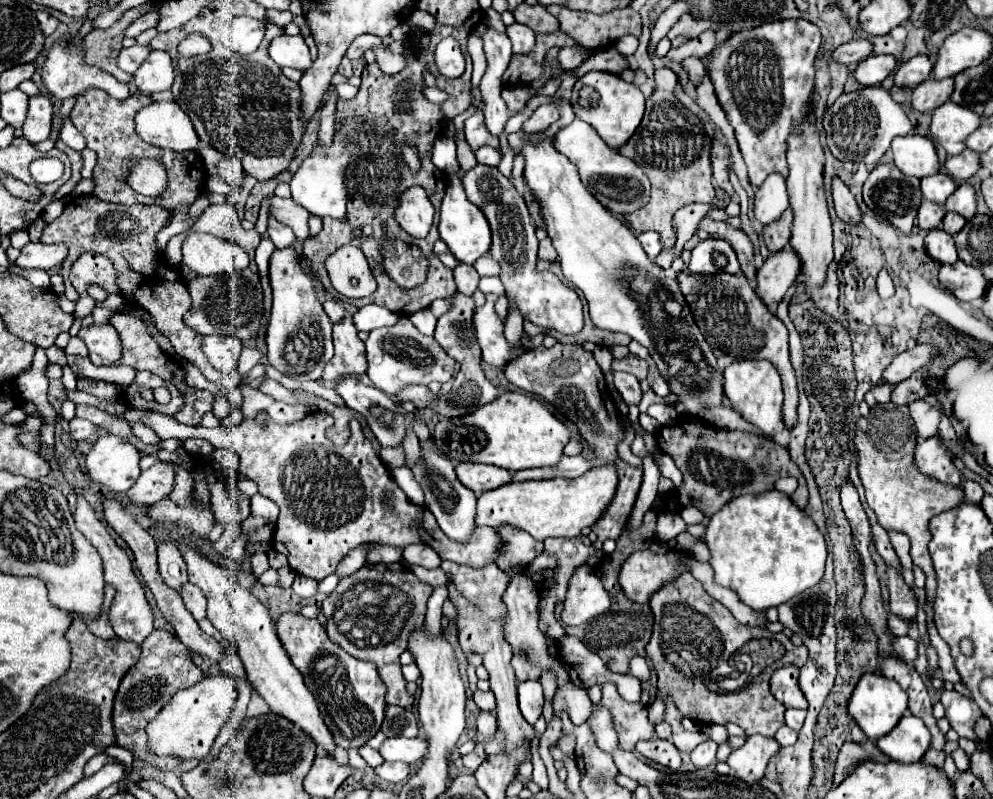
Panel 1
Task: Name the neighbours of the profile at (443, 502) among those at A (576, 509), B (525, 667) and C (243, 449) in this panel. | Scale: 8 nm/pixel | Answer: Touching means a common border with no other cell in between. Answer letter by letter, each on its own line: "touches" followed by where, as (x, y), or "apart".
A: touches (476, 512)
B: apart
C: touches (452, 538)

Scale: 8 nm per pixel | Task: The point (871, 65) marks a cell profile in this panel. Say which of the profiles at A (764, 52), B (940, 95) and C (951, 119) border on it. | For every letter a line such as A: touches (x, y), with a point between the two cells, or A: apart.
A: apart
B: apart
C: apart

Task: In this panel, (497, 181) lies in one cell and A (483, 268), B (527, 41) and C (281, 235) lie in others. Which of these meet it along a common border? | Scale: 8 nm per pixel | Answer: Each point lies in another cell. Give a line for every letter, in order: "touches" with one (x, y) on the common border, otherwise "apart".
A: touches (497, 262)
B: apart
C: apart

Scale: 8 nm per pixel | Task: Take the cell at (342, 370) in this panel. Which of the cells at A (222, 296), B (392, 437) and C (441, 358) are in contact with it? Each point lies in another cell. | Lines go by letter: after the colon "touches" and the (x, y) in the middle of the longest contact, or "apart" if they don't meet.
A: apart
B: touches (345, 376)
C: touches (366, 357)

